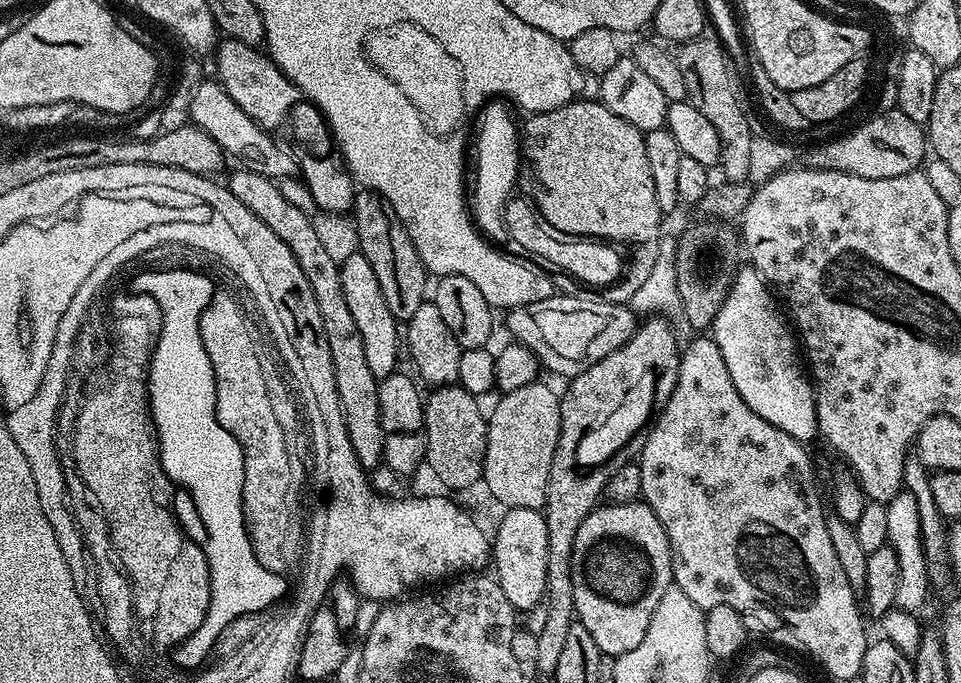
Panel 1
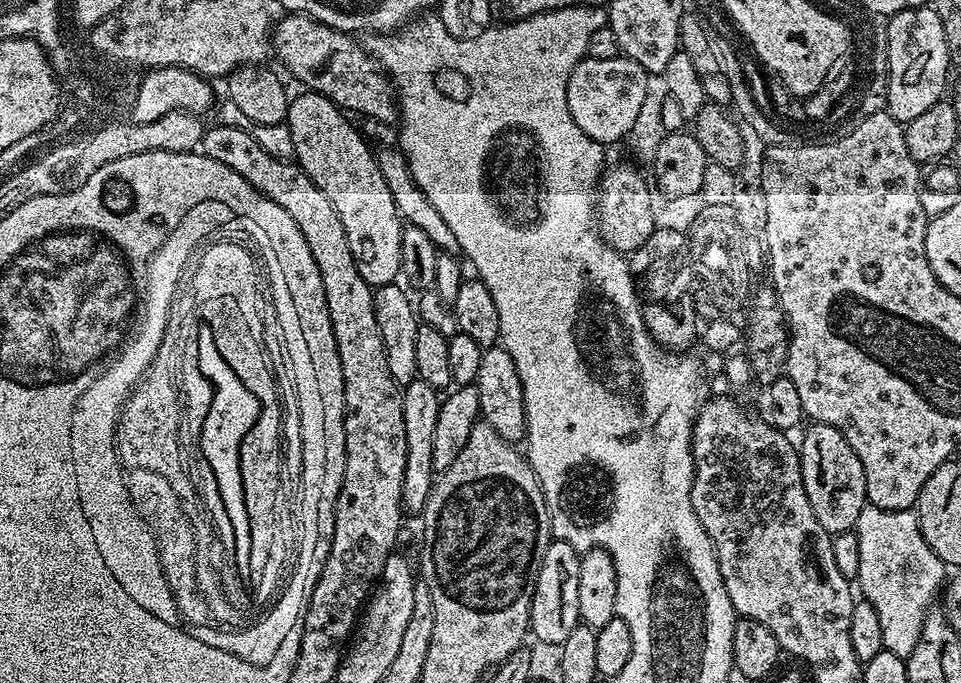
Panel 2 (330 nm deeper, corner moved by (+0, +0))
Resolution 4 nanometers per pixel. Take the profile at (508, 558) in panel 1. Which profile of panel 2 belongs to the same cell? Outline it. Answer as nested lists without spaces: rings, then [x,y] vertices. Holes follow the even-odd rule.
[[[553,539],[542,558],[538,578],[534,586],[534,598],[530,606],[530,632],[544,644],[559,646],[566,642],[566,637],[574,626],[580,623],[578,614],[578,566],[581,553],[570,542]]]

